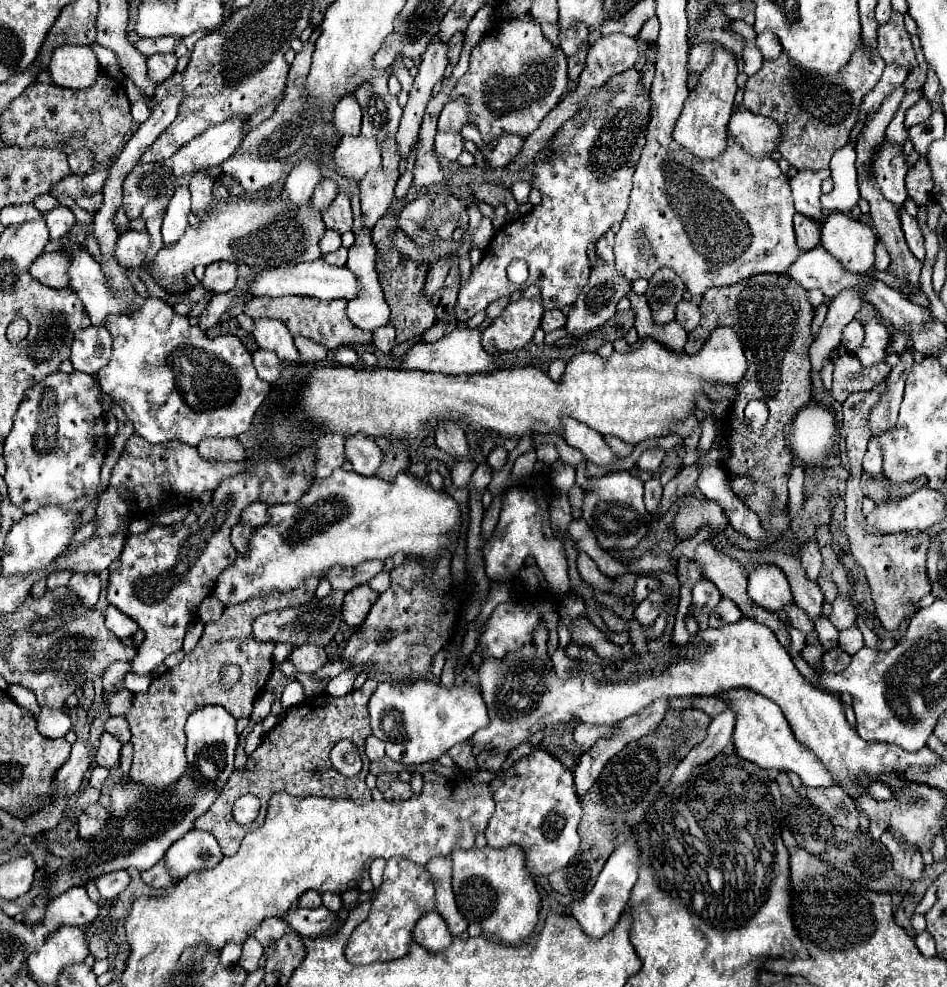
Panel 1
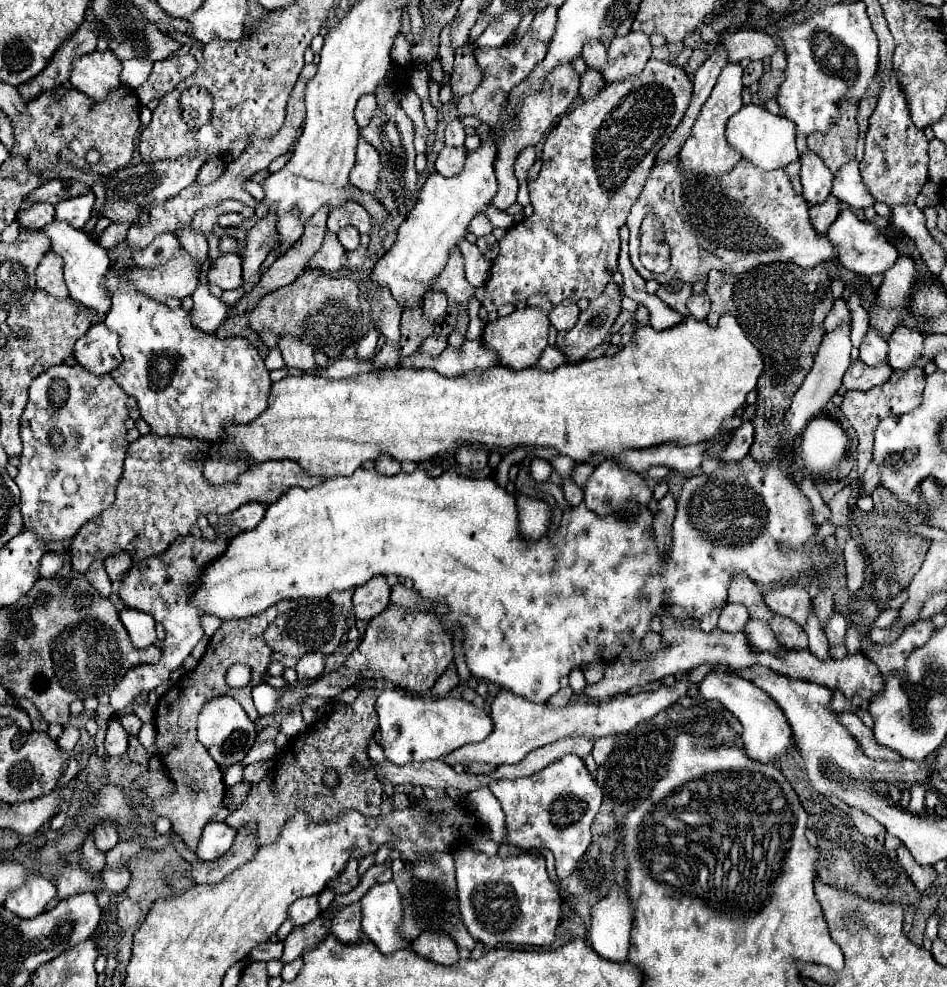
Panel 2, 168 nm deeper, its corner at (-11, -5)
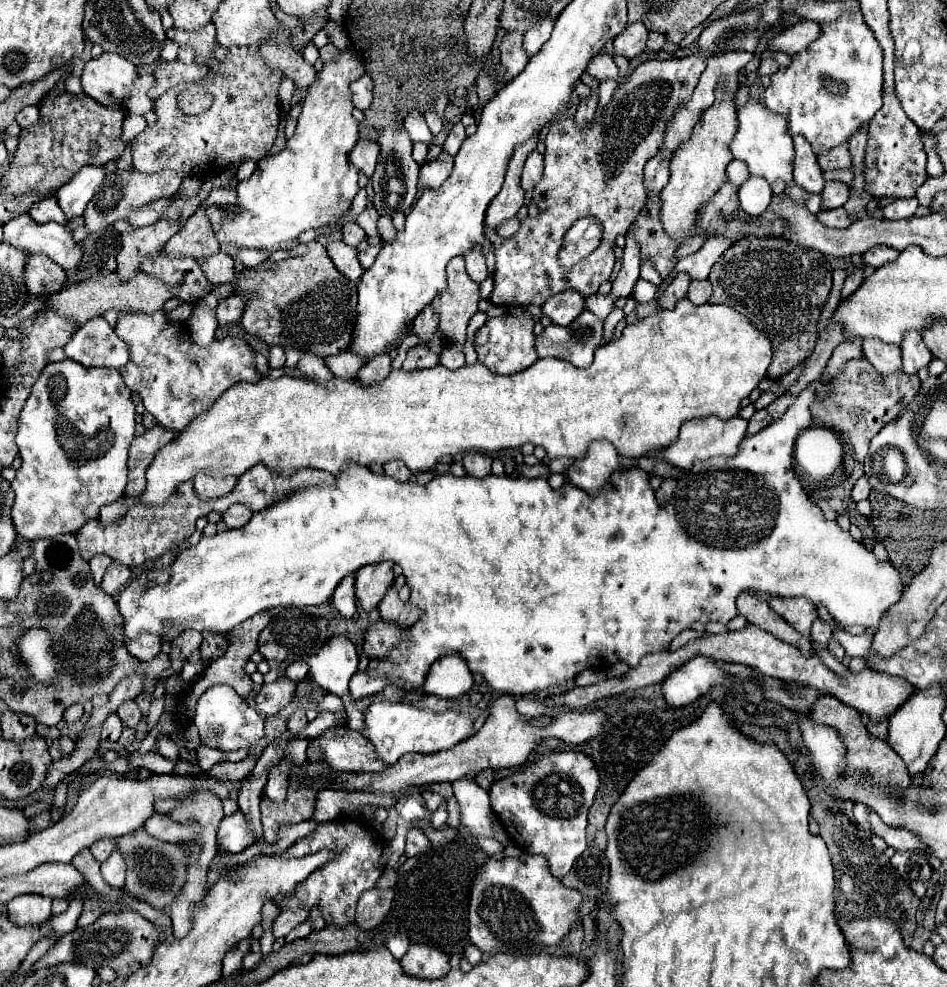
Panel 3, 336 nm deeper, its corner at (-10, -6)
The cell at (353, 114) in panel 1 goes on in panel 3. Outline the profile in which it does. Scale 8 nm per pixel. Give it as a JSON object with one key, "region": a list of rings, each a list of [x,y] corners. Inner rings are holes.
{"region":[[[364,73],[360,79],[350,83],[350,91],[352,91],[354,107],[366,111],[366,107],[372,103],[372,79]]]}

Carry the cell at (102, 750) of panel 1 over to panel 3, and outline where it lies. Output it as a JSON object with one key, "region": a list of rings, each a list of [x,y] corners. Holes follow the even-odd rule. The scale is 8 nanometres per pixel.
{"region":[[[116,713],[108,715],[106,721],[102,723],[102,739],[104,741],[118,741],[120,733],[122,733],[122,721],[120,721],[120,717]]]}

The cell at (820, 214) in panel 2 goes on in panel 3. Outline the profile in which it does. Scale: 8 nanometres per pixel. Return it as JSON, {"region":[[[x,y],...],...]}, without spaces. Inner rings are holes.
{"region":[[[826,181],[822,191],[822,209],[836,209],[848,201],[850,187],[842,181]]]}

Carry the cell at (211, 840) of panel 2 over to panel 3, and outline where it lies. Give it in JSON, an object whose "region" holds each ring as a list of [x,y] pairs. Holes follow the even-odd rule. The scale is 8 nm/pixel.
{"region":[[[242,811],[224,817],[218,827],[218,845],[228,853],[240,853],[254,843],[254,835]]]}

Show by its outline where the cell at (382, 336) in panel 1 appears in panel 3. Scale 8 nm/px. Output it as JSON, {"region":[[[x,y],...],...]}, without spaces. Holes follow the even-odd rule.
{"region":[[[382,353],[378,357],[372,357],[368,365],[364,365],[358,375],[356,375],[356,381],[362,383],[362,385],[374,385],[374,383],[380,383],[384,381],[384,377],[390,373],[390,363],[392,363],[392,357],[388,353]]]}

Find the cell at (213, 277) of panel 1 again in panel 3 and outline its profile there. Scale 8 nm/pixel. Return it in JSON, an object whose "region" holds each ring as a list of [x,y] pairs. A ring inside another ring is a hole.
{"region":[[[222,251],[202,259],[200,267],[212,285],[230,283],[234,279],[234,259]]]}

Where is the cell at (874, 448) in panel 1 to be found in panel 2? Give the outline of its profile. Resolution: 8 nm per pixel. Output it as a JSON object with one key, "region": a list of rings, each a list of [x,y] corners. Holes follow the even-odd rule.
{"region":[[[871,462],[865,470],[865,476],[863,476],[863,484],[865,484],[865,492],[871,494],[877,486],[879,486],[879,466],[875,462]]]}

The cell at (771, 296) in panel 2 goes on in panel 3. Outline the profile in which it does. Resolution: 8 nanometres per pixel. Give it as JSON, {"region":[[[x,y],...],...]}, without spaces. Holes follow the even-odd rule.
{"region":[[[746,237],[732,243],[710,271],[708,279],[714,285],[710,303],[734,307],[772,339],[778,359],[772,359],[770,379],[786,375],[814,351],[816,323],[832,289],[832,269],[820,257],[824,255],[816,249],[804,249],[786,239]]]}

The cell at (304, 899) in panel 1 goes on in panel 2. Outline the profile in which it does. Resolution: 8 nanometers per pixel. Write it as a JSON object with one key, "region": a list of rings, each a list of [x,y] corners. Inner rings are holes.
{"region":[[[309,896],[309,898],[301,898],[295,904],[291,904],[289,908],[289,920],[295,922],[295,926],[305,926],[309,922],[313,922],[315,918],[319,918],[321,908],[317,902],[317,896]]]}

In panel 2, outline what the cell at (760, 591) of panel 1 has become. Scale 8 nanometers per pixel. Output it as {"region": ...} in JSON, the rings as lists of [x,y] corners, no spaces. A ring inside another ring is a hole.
{"region":[[[783,584],[765,594],[765,604],[781,614],[791,618],[797,624],[805,624],[809,606],[811,606],[811,596],[807,594],[803,584]]]}

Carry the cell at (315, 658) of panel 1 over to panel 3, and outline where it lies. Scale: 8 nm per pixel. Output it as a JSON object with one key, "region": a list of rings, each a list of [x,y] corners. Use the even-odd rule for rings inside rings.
{"region":[[[294,661],[294,663],[290,663],[288,667],[286,667],[286,677],[290,679],[290,681],[294,681],[294,683],[298,683],[298,681],[302,681],[302,679],[306,679],[308,677],[308,665],[304,663],[304,661]]]}

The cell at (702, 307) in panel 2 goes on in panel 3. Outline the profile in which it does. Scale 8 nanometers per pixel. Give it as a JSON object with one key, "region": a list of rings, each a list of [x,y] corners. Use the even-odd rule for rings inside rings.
{"region":[[[708,279],[704,281],[692,281],[690,289],[688,289],[688,297],[690,301],[694,301],[694,305],[702,305],[710,299],[712,295],[712,283]]]}

